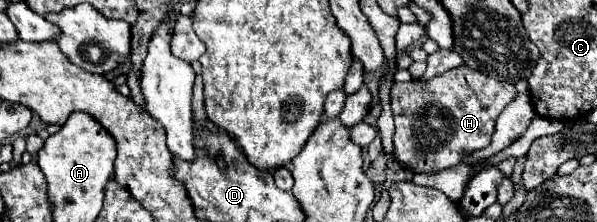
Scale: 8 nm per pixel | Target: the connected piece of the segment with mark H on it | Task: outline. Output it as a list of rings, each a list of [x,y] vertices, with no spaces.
[[[465,65],[429,81],[393,83],[391,107],[395,117],[393,155],[411,173],[439,173],[461,165],[471,153],[485,149],[495,131],[495,119],[515,97],[515,85],[487,77]]]

